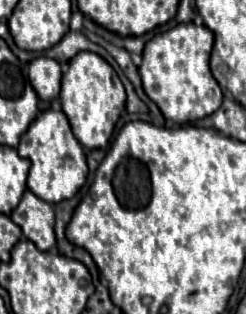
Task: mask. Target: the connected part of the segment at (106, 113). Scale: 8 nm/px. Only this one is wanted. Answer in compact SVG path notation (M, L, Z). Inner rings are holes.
M82 52L68 62L68 70L62 76L60 102L78 142L86 148L104 148L126 104L126 92L116 70L102 56Z

